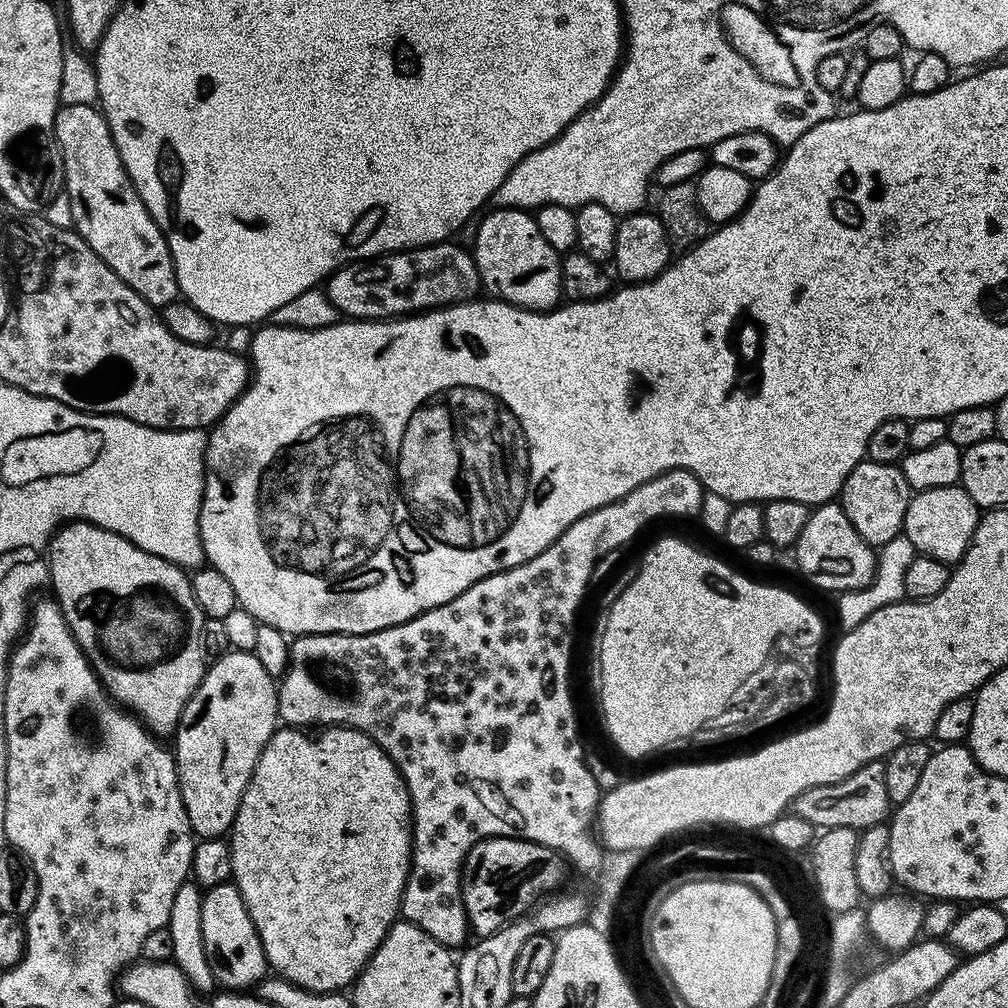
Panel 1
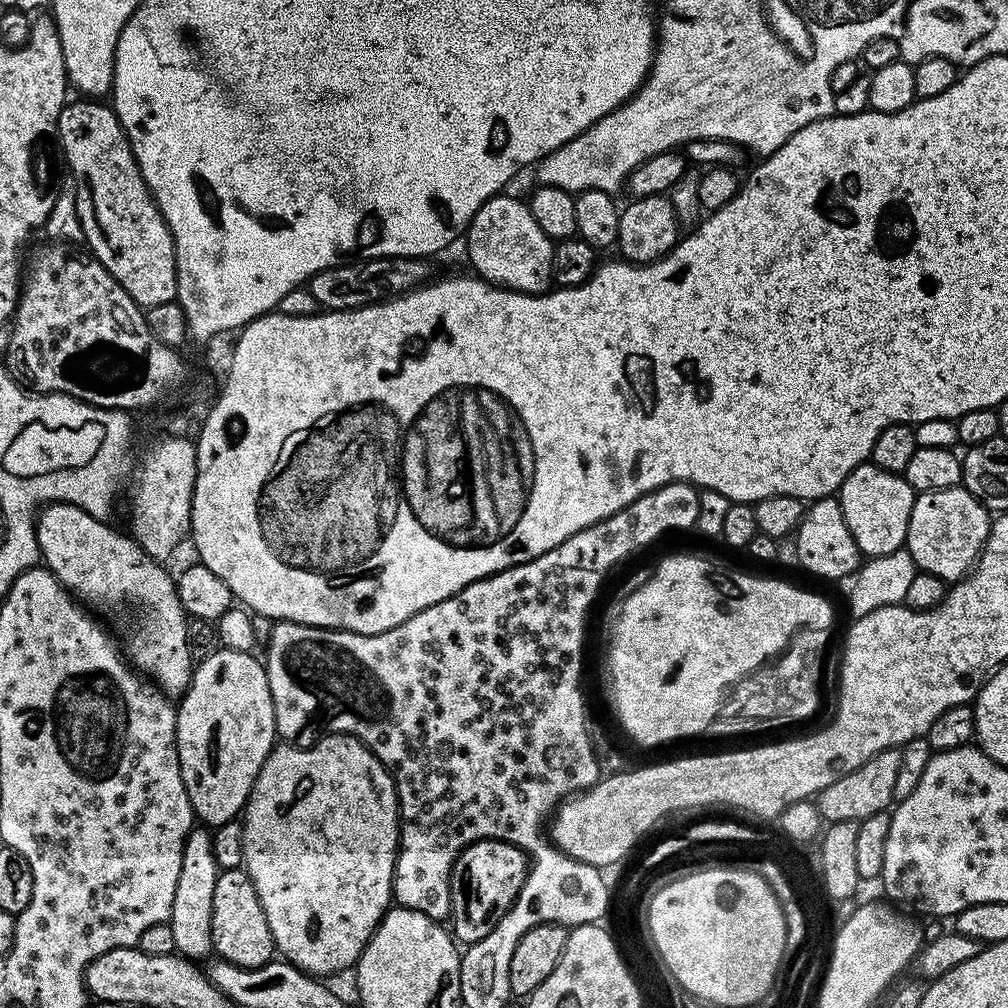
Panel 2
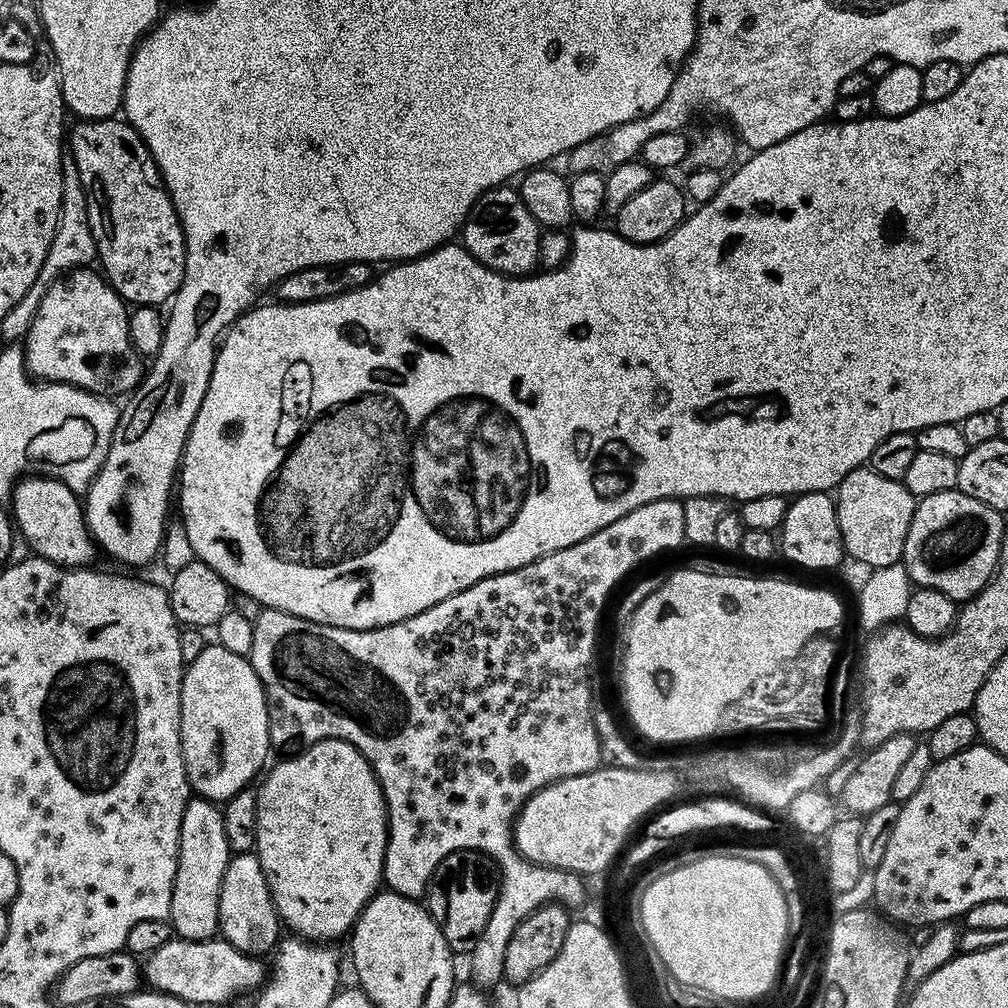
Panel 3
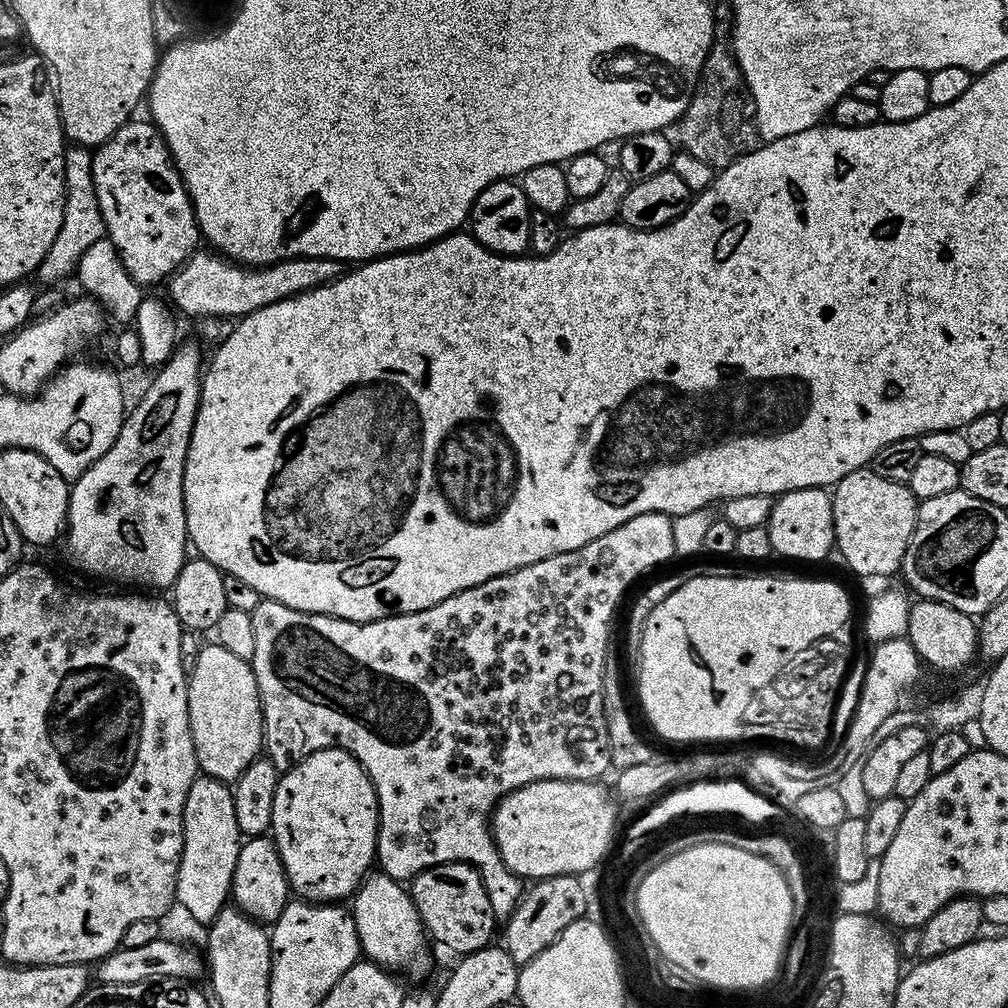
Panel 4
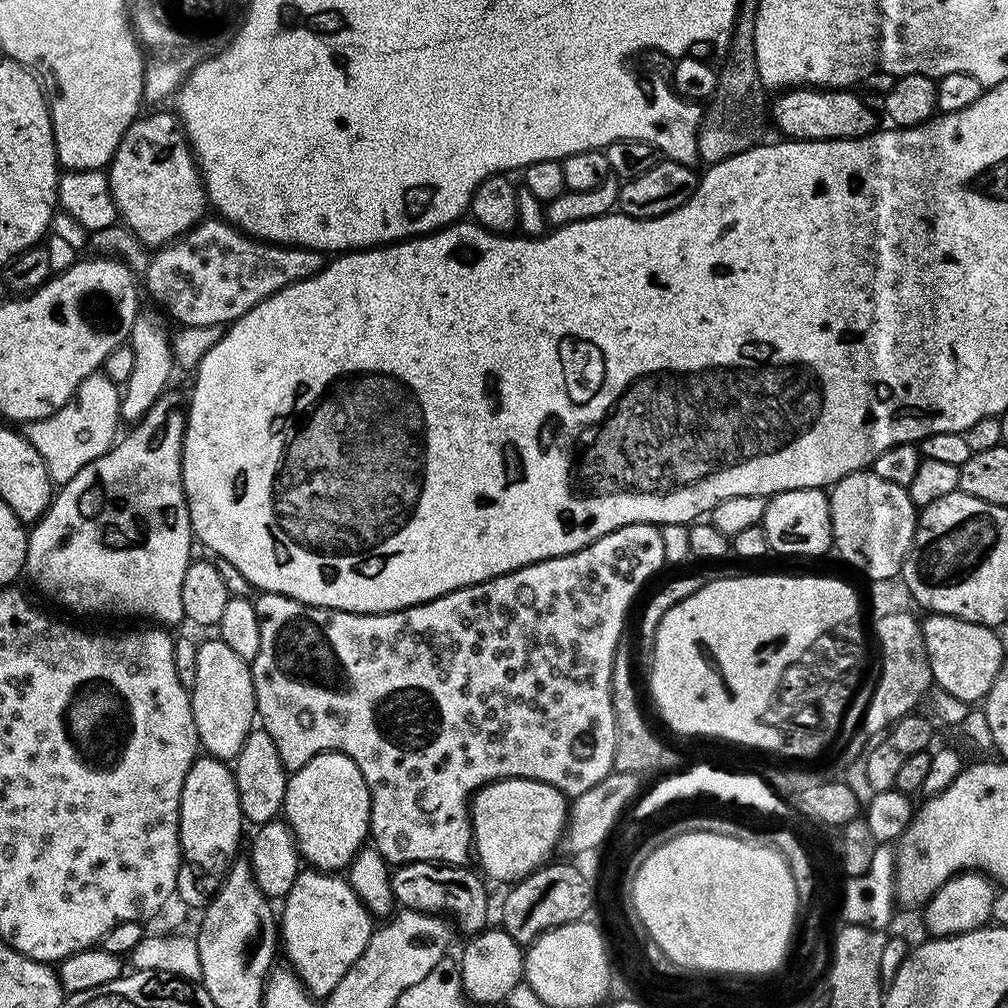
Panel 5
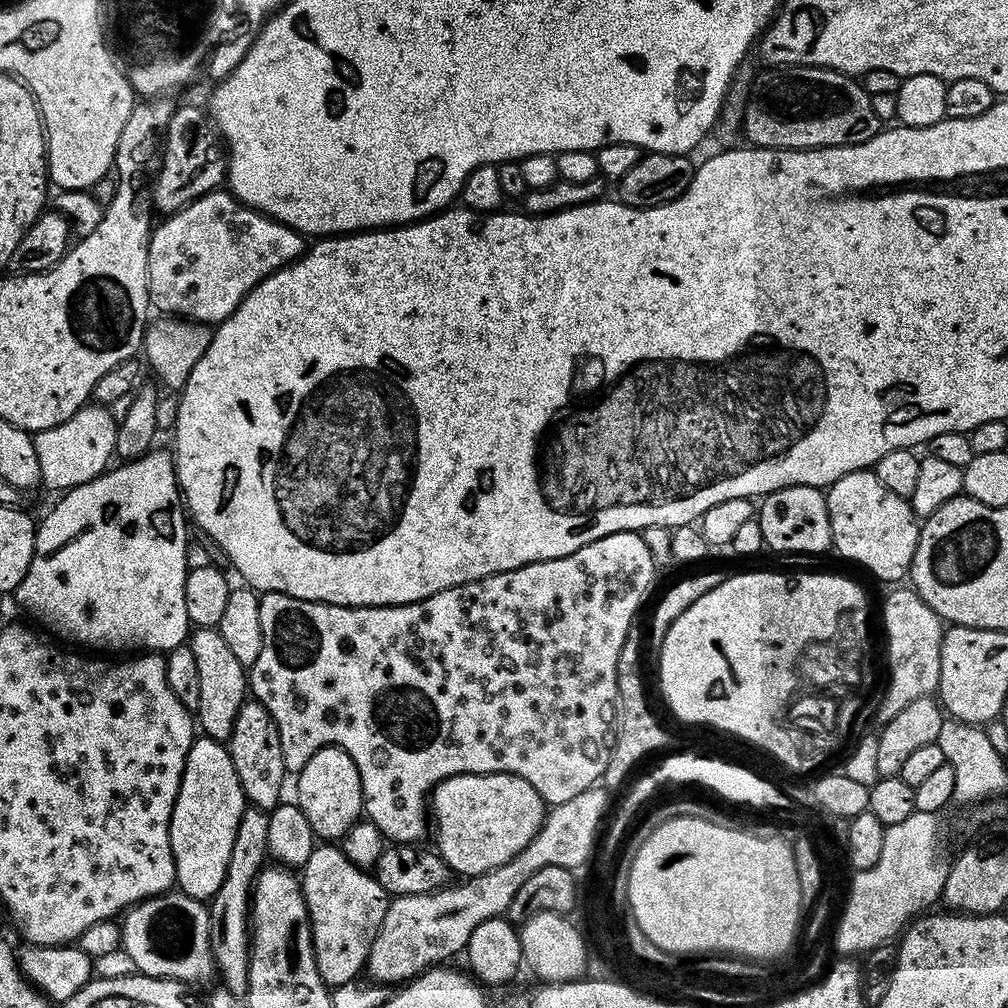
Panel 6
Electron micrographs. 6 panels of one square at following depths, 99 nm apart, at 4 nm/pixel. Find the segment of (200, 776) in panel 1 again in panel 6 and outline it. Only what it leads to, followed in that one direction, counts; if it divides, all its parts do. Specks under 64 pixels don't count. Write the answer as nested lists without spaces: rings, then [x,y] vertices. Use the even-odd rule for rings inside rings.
[[[196,628],[191,633],[190,643],[198,662],[200,698],[194,716],[199,731],[212,740],[227,741],[228,735],[234,730],[234,718],[238,716],[238,710],[244,704],[250,688],[246,669],[242,662],[238,662],[238,658],[234,658],[230,646],[226,646],[222,634],[216,628]]]

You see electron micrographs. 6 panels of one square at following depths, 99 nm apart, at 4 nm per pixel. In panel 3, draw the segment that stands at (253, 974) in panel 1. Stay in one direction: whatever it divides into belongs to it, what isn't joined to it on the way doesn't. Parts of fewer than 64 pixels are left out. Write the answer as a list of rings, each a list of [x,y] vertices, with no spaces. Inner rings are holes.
[[[255,851],[237,852],[229,859],[226,874],[222,878],[222,890],[218,894],[218,918],[219,935],[230,942],[230,946],[248,956],[263,957],[263,952],[271,953],[280,943],[282,921],[276,913],[268,879]]]

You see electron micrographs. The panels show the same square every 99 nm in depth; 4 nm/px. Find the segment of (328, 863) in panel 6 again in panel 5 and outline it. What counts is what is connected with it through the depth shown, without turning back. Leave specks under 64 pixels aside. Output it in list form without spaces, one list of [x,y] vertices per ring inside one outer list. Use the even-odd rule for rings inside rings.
[[[302,870],[288,896],[283,897],[284,913],[278,916],[278,940],[282,952],[288,955],[287,963],[313,998],[326,998],[342,982],[346,970],[358,962],[362,950],[374,931],[374,917],[363,902],[354,894],[343,875],[319,870]]]

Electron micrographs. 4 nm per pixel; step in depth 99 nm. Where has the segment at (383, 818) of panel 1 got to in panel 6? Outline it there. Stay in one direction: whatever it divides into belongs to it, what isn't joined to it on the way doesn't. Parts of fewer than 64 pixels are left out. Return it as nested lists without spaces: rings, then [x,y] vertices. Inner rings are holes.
[[[340,748],[318,750],[306,762],[306,766],[295,777],[295,803],[299,804],[306,822],[310,822],[312,831],[324,842],[339,841],[361,819],[364,811],[364,791],[358,774],[358,766]]]

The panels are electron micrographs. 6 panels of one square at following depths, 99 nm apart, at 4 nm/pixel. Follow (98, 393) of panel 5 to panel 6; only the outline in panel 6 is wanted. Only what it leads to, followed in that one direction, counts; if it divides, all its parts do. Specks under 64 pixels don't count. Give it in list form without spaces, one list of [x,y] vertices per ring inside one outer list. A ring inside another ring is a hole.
[[[85,406],[70,418],[66,418],[66,422],[35,433],[43,487],[67,490],[82,486],[95,476],[104,475],[106,469],[113,463],[116,446],[117,421],[114,416],[112,420],[108,412],[111,411],[104,406]]]

